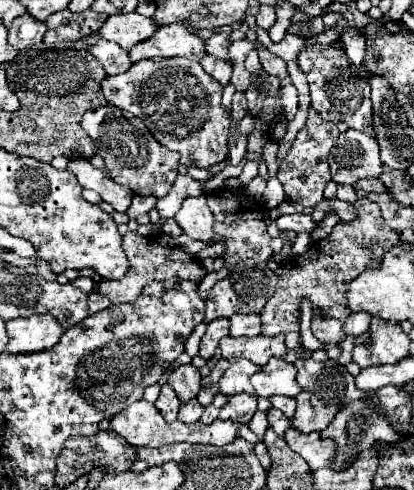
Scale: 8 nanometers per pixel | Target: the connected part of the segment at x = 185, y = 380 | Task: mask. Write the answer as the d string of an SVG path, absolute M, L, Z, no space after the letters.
M185 364L185 366L177 366L171 374L167 384L175 390L177 398L181 402L189 402L191 398L197 396L199 388L201 388L201 374L195 366Z

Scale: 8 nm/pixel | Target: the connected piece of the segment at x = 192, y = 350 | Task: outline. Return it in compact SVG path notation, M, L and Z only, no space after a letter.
M201 322L201 324L193 330L193 334L187 338L187 342L185 342L185 352L187 352L189 356L195 356L195 354L199 352L199 342L201 342L203 334L205 334L205 324Z

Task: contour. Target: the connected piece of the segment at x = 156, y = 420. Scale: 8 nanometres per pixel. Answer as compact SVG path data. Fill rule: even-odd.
M139 400L133 402L129 408L125 408L123 412L115 414L111 418L111 430L115 430L119 436L123 436L131 446L149 446L149 448L161 448L165 444L175 444L175 442L189 442L189 444L209 444L209 446L225 446L231 444L233 440L239 438L239 424L235 422L223 422L223 420L215 420L213 424L205 426L201 422L195 424L185 424L181 420L175 422L165 422L161 418L161 414L155 410L153 404L149 404L147 400Z

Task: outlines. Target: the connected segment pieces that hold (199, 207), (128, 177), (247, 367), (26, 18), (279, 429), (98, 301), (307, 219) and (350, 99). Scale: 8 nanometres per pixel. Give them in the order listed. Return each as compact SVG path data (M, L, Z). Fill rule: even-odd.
M205 196L185 198L179 212L175 214L175 220L183 232L195 240L209 242L213 238L213 214Z
M109 104L109 106L87 110L81 120L81 126L93 138L97 146L97 154L105 160L105 170L117 184L129 186L135 194L141 196L163 198L169 192L177 176L181 154L165 150L165 146L161 146L147 130L141 118Z
M239 358L235 360L229 370L223 374L219 380L219 390L225 396L235 396L235 394L253 394L253 386L249 384L249 376L253 376L257 370L261 370L257 364Z
M23 14L15 18L9 28L9 44L23 50L31 44L41 44L45 32L47 32L47 26L43 22L37 22L33 16Z
M271 408L267 412L267 418L269 418L269 426L275 430L275 434L285 434L285 430L289 430L289 418L281 410Z
M92 291L88 296L89 313L94 314L112 306L111 302L106 296L99 292Z
M287 214L287 216L279 216L277 218L277 226L279 230L293 230L293 232L313 232L317 228L319 222L315 222L311 216L307 214Z
M331 44L325 46L305 46L297 58L299 68L307 76L311 88L311 106L331 122L345 122L349 128L361 130L369 136L375 136L373 130L373 108L371 108L371 88L359 74L359 68L351 64L343 50L333 48Z

